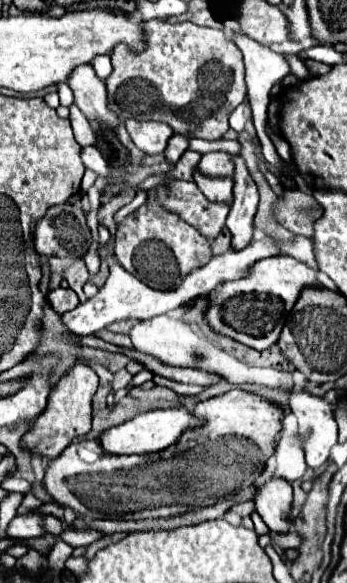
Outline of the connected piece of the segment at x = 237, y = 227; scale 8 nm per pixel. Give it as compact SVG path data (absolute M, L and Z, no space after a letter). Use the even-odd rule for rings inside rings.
M234 155L234 203L226 219L226 227L232 233L232 247L244 249L252 241L252 219L258 209L258 189L242 157Z

